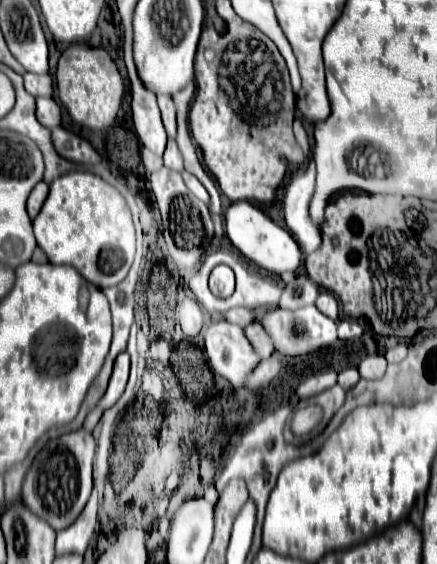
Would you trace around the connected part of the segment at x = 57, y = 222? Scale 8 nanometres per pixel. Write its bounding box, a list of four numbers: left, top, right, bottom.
[34,173,136,289]

